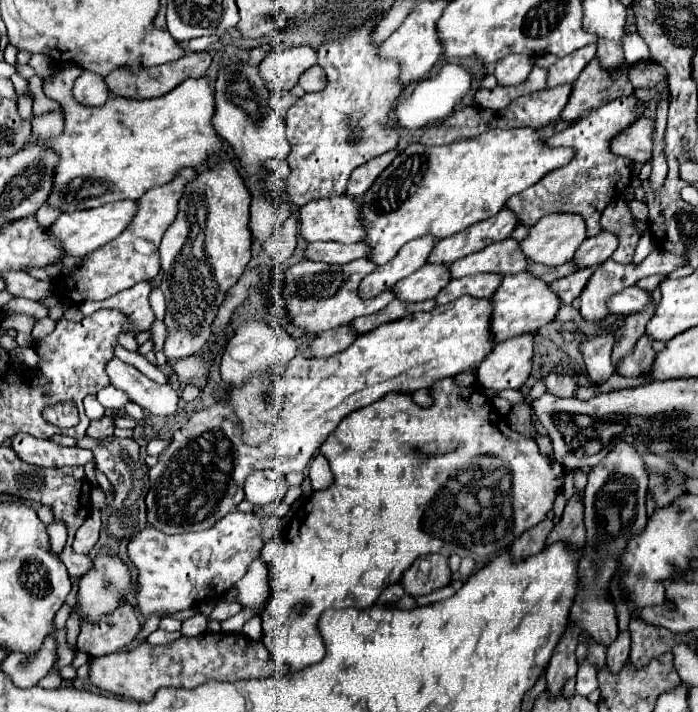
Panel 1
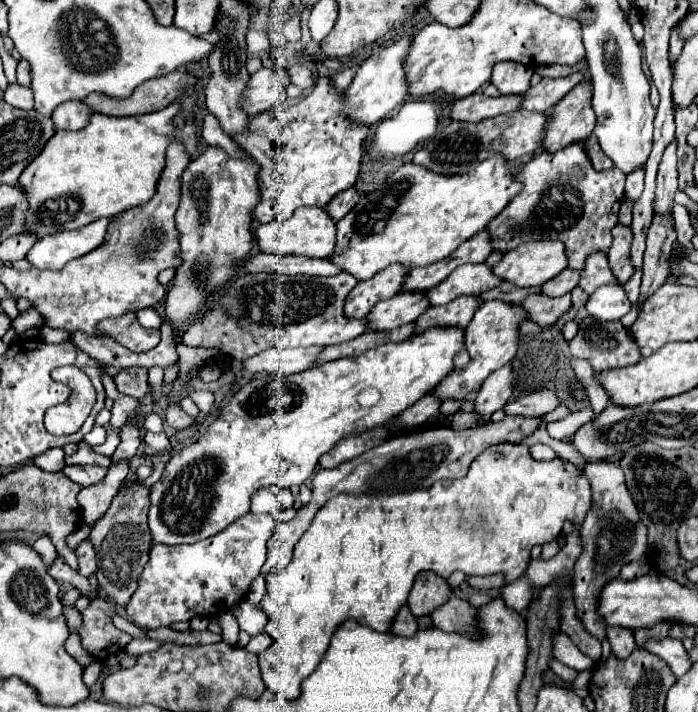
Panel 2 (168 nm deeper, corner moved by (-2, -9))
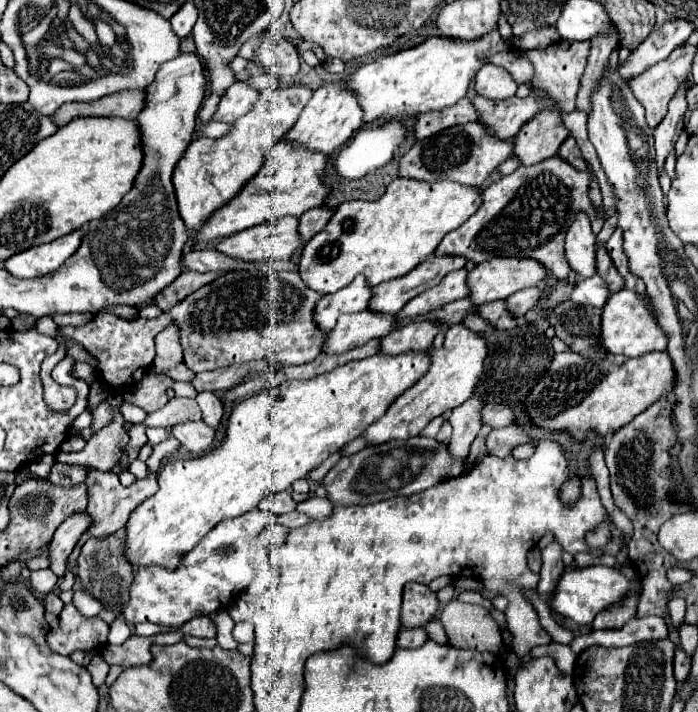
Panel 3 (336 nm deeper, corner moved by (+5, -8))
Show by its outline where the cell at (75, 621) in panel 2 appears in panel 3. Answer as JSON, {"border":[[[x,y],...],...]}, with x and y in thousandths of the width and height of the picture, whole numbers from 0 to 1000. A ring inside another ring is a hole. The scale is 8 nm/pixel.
{"border":[[[73,831],[73,834],[67,834],[67,837],[64,837],[64,843],[67,843],[67,851],[64,851],[64,857],[67,857],[70,862],[79,862],[79,865],[85,865],[85,862],[87,862],[87,857],[90,857],[90,846],[85,843],[85,837],[79,837],[79,834]]]}

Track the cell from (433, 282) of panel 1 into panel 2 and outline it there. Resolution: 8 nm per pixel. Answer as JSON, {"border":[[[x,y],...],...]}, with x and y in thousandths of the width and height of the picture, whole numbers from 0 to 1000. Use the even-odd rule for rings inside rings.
{"border":[[[579,409],[539,426],[527,442],[527,462],[562,465],[579,454],[596,451],[616,431],[607,409]]]}

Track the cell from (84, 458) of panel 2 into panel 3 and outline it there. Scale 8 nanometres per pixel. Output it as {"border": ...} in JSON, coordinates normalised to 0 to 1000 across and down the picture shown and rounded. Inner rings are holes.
{"border":[[[82,649],[73,660],[73,666],[67,669],[67,677],[79,680],[79,683],[107,683],[116,680],[125,669],[125,660],[119,654],[99,654],[99,652],[87,652]]]}

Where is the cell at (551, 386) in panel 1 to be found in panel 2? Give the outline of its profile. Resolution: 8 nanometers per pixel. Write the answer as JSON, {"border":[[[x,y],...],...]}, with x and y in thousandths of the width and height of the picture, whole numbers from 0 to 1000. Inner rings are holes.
{"border":[[[779,546],[779,549],[765,549],[756,552],[739,563],[725,566],[722,577],[725,583],[751,583],[751,586],[777,586],[799,572],[799,555],[794,546]]]}

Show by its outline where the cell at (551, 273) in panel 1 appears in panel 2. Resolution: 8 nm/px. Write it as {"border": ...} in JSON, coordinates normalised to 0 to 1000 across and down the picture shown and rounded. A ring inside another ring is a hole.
{"border":[[[716,397],[716,403],[708,403],[705,409],[696,409],[693,414],[688,414],[688,420],[702,423],[702,420],[719,420],[725,426],[745,426],[745,420],[751,420],[759,412],[771,412],[771,403],[759,403],[759,406],[745,406],[734,397]]]}

